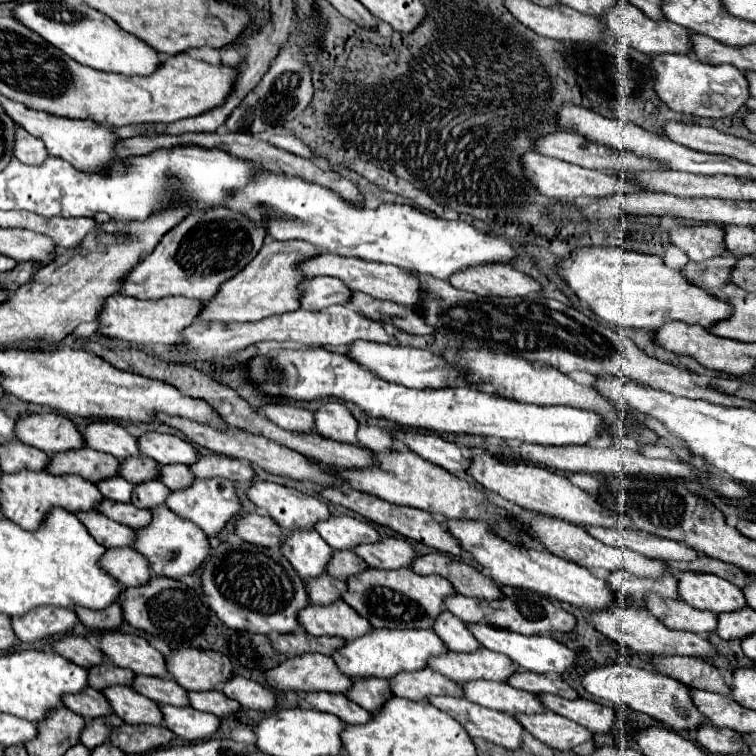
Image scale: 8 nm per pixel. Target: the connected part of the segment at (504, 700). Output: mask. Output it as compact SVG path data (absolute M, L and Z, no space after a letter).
M466 681L458 683L464 691L464 697L472 703L478 703L488 709L498 709L502 713L542 713L544 707L536 699L536 695L508 687L508 683L500 681Z

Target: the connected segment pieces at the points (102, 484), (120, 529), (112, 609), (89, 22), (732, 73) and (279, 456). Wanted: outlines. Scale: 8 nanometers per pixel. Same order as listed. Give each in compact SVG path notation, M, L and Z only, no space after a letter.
M120 475L118 477L108 477L108 479L102 479L96 483L96 487L100 489L100 493L108 499L114 499L114 501L122 501L122 503L128 503L130 497L132 497L132 483L128 483L126 479L122 479Z
M78 511L78 521L86 527L86 531L94 537L96 543L110 547L130 547L134 541L134 531L122 523L116 523L96 511Z
M116 601L102 611L92 611L86 607L74 607L74 611L86 627L96 629L96 631L110 631L122 623L122 609Z
M28 1L22 3L14 9L16 19L20 19L26 27L32 27L40 37L48 39L54 47L60 47L66 55L76 59L82 65L94 67L98 71L108 71L108 73L122 73L122 75L152 75L160 67L158 53L134 37L132 33L124 31L120 25L114 23L112 17L92 9L92 7L82 7L78 17L74 17L70 23L62 19L62 11L56 3L52 1Z
M654 55L652 57L654 69L654 91L660 101L664 101L676 113L688 113L696 117L710 117L720 119L736 113L748 95L748 81L744 73L740 73L732 65L708 65L692 59L690 55Z
M166 413L156 415L156 419L160 423L164 423L164 425L168 425L168 427L180 431L182 435L186 435L192 443L196 443L200 447L206 447L206 449L210 449L210 451L214 451L218 455L226 455L226 457L232 457L232 459L236 457L236 459L242 459L242 461L248 461L248 463L256 463L258 467L262 467L268 473L276 473L276 475L284 473L284 475L288 475L292 479L312 481L316 485L334 485L338 481L332 473L328 473L322 467L310 463L304 455L300 455L300 453L296 453L296 451L292 451L288 447L282 447L282 445L278 445L278 443L274 443L274 441L270 441L266 437L250 435L250 433L246 433L242 429L230 429L230 427L226 431L222 431L222 429L214 429L214 427L198 423L198 421L190 421L190 419L182 419L182 417L172 417L172 415L166 415Z

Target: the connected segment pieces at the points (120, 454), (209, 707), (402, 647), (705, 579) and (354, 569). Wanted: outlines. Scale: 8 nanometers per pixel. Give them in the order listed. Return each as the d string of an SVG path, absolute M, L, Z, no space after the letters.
M94 421L84 431L80 431L84 437L86 447L110 453L116 459L126 459L130 455L138 455L136 439L118 423L114 421Z
M188 691L188 701L194 709L198 711L206 711L218 717L230 715L234 711L240 709L240 703L236 703L234 699L228 699L222 691Z
M384 627L384 629L372 629L372 631L368 631L362 637L346 641L346 645L340 647L338 651L334 651L330 657L334 659L334 663L338 665L338 669L346 677L384 677L384 679L390 679L392 675L396 675L400 671L424 669L428 657L440 655L444 651L446 651L444 643L440 643L440 637L432 629L386 629Z
M684 571L678 579L678 593L688 605L712 613L738 611L746 605L744 593L734 583L710 573Z
M332 551L332 559L326 565L328 575L336 579L346 579L350 575L356 575L366 567L368 565L354 551Z

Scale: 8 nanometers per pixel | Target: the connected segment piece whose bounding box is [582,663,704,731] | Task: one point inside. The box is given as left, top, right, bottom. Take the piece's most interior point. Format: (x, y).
(665, 699)

